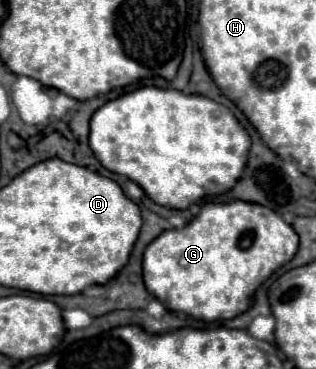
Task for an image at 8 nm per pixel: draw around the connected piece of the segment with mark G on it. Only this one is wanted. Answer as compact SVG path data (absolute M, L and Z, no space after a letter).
M244 201L206 203L200 215L194 217L182 231L164 231L146 247L142 275L146 289L150 287L150 293L168 311L182 311L202 321L232 319L250 307L250 297L256 291L256 287L264 279L268 279L278 267L282 267L282 263L290 261L296 251L296 231L272 209Z

